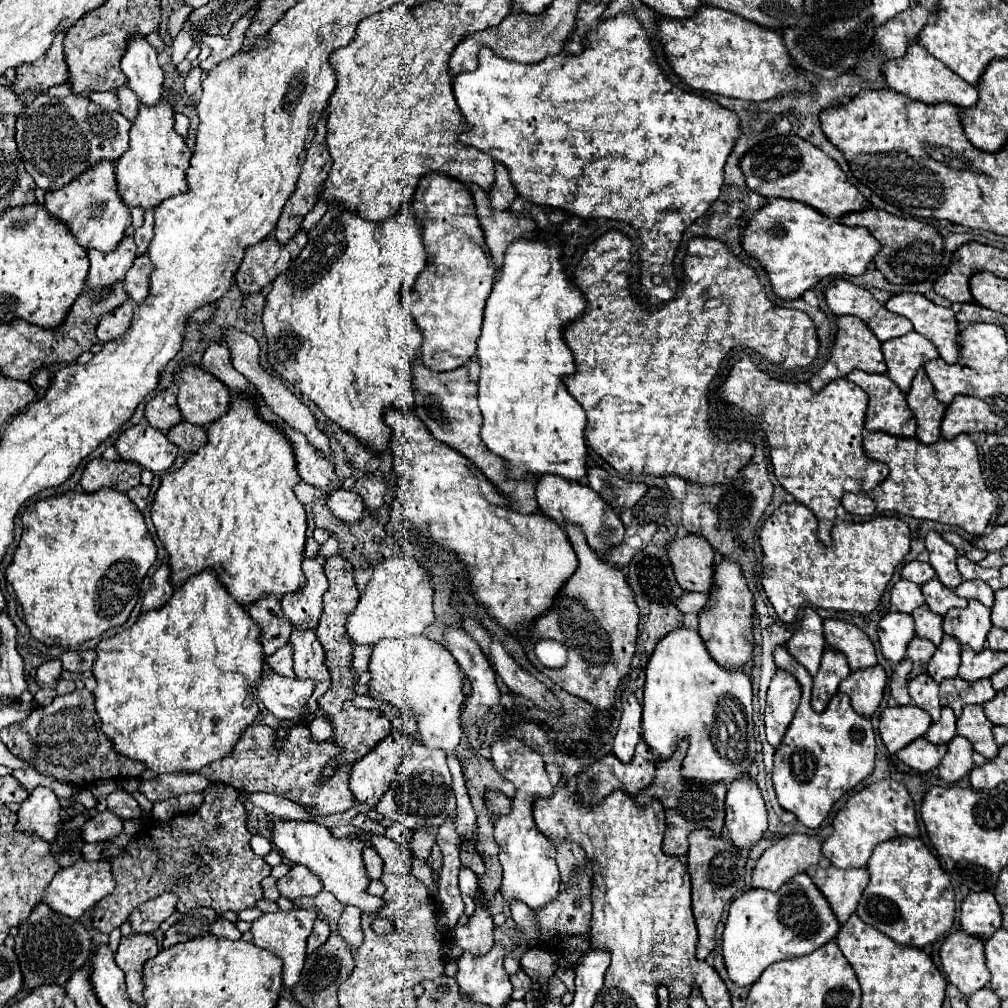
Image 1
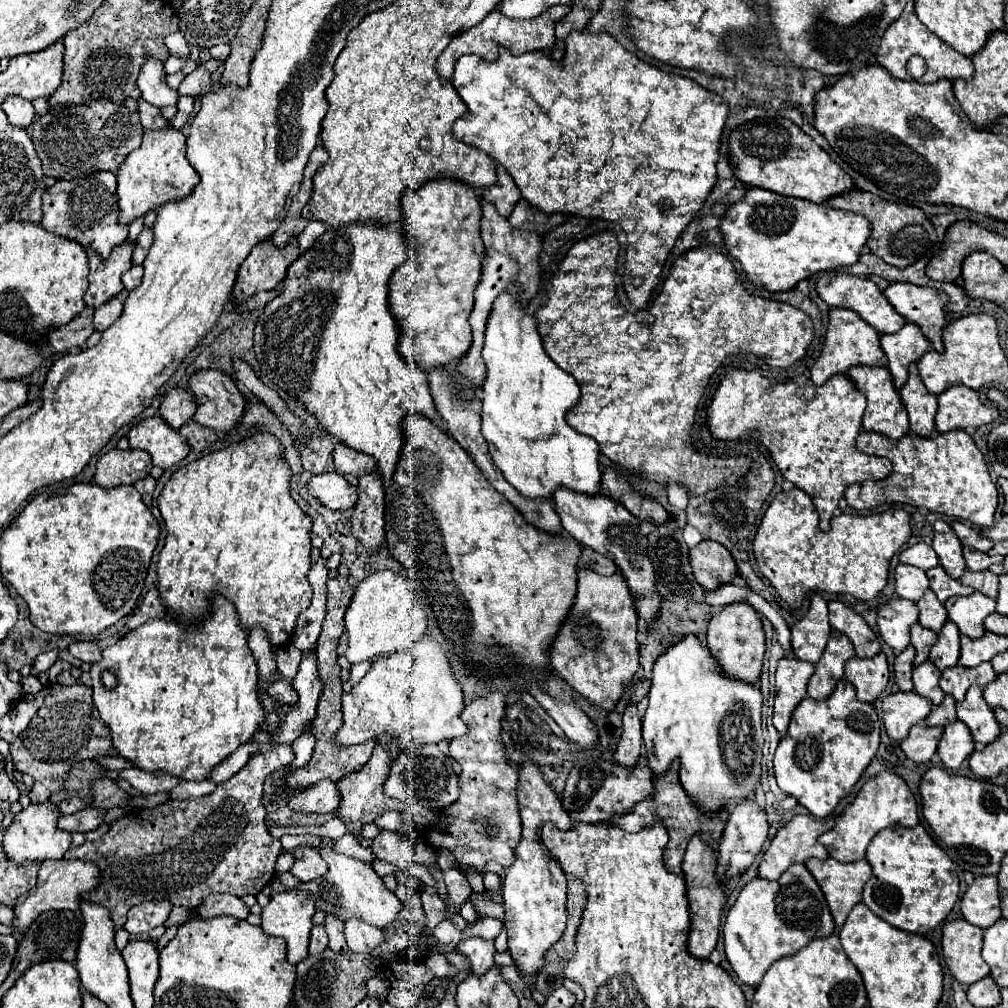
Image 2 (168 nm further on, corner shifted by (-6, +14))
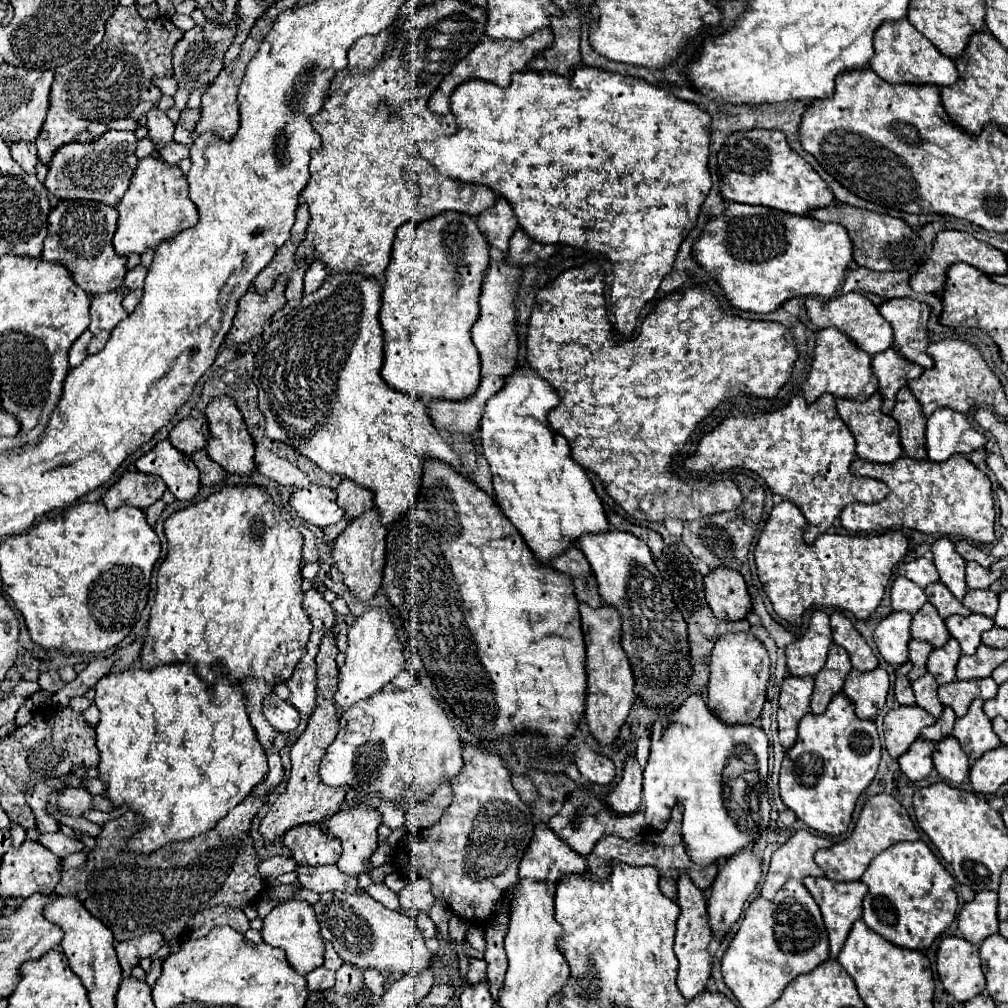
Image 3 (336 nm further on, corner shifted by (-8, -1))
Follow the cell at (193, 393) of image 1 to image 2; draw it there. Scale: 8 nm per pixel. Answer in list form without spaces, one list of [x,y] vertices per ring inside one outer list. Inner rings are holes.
[[[204,369],[202,373],[194,373],[188,385],[198,399],[196,423],[228,433],[242,421],[246,403],[232,377],[226,377],[226,373]]]

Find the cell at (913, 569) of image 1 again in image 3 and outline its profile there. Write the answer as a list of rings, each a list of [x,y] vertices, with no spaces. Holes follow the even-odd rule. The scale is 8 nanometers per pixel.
[[[916,558],[912,562],[900,564],[898,566],[898,576],[904,576],[904,578],[916,582],[920,588],[926,588],[932,582],[938,582],[936,566],[928,558]]]

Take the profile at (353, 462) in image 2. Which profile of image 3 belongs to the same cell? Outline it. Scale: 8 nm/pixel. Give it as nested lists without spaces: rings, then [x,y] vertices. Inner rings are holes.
[[[342,480],[340,486],[336,488],[336,494],[338,494],[336,502],[346,510],[348,518],[356,518],[374,506],[372,490],[360,486],[352,480]]]

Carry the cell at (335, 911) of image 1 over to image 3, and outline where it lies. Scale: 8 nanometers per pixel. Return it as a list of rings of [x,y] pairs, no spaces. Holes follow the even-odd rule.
[[[342,964],[336,970],[336,986],[334,986],[336,992],[348,994],[348,996],[358,996],[362,984],[364,984],[362,972],[352,968],[352,964]]]

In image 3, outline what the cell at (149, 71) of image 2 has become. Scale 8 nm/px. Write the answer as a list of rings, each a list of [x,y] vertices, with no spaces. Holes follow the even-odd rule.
[[[152,108],[148,112],[148,136],[156,142],[156,146],[162,146],[166,142],[172,140],[174,134],[174,122],[166,116],[166,112],[162,112],[160,108]]]

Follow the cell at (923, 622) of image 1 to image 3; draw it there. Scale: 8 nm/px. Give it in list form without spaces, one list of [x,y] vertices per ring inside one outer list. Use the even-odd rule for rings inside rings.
[[[926,602],[916,614],[914,614],[914,620],[912,620],[912,638],[916,640],[924,640],[928,644],[932,644],[934,648],[938,646],[944,646],[950,638],[948,630],[946,630],[946,624],[944,620],[940,618],[938,610]]]

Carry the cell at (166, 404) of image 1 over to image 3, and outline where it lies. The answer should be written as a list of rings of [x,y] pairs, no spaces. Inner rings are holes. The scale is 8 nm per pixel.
[[[184,418],[180,420],[172,430],[168,440],[172,442],[174,448],[178,448],[184,454],[192,454],[194,450],[200,450],[206,446],[208,430],[206,430],[206,420],[204,418]]]

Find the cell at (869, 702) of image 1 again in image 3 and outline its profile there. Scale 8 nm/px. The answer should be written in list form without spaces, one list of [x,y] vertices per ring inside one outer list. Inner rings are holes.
[[[876,668],[872,672],[852,670],[844,682],[844,694],[856,706],[858,718],[874,718],[882,706],[886,704],[890,688],[890,678],[884,668]]]

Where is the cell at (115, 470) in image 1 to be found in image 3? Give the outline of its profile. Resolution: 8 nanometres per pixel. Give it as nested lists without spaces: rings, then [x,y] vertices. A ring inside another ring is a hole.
[[[124,472],[102,496],[102,504],[108,510],[114,510],[124,504],[144,510],[154,504],[164,494],[164,490],[166,486],[158,476],[142,472]]]

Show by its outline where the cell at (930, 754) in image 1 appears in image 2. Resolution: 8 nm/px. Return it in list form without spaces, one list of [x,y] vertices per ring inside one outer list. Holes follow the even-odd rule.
[[[918,723],[910,729],[908,737],[900,743],[900,749],[914,763],[928,763],[936,753],[936,745],[942,737],[942,727],[928,727]]]

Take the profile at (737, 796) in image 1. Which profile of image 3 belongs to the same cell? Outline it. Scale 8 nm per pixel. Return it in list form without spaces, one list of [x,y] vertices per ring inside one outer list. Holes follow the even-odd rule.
[[[752,846],[742,848],[740,852],[736,852],[736,856],[730,856],[720,866],[716,880],[708,890],[708,916],[710,916],[710,926],[712,926],[714,934],[724,936],[732,928],[732,924],[740,918],[744,902],[756,890],[760,876],[762,876],[762,860],[754,854]]]

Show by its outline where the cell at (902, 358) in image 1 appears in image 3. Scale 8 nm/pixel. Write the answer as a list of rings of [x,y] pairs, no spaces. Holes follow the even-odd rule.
[[[888,348],[884,352],[878,352],[872,356],[872,370],[876,378],[880,380],[880,394],[884,396],[882,412],[890,414],[892,404],[896,404],[896,392],[906,386],[908,380],[918,378],[924,370],[918,364],[912,364],[910,360],[904,360],[896,348]]]

